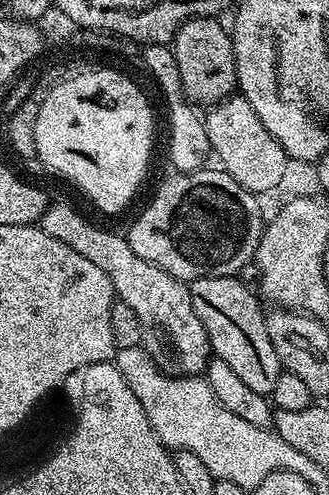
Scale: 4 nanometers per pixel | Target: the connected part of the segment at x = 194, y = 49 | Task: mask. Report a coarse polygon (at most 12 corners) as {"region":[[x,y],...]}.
{"region":[[217,18],[185,21],[171,47],[194,105],[234,95],[237,59]]}

